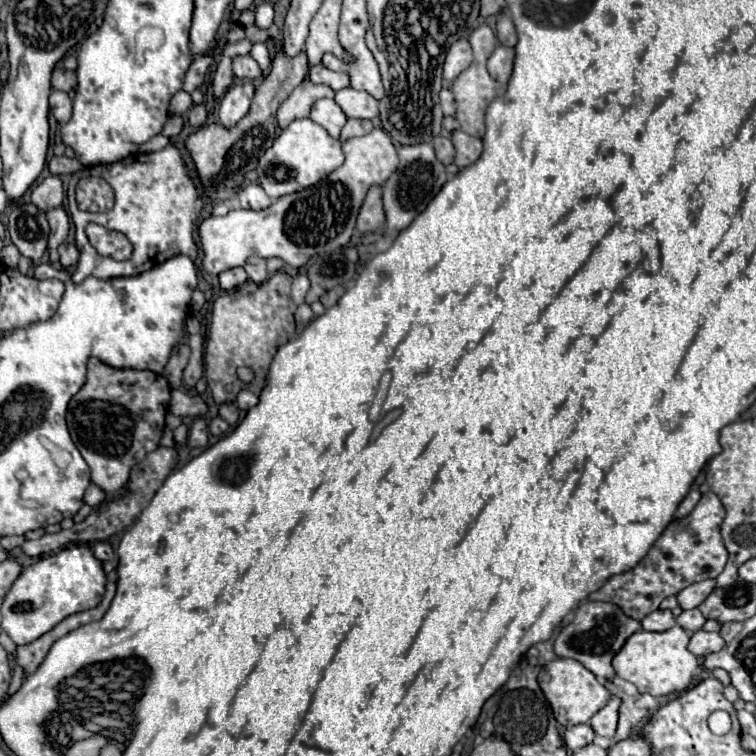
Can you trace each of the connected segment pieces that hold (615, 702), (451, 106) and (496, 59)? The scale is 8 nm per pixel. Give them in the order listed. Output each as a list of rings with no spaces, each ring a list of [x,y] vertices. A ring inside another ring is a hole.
[[[612,696],[608,704],[590,718],[590,726],[598,736],[606,736],[606,738],[614,736],[618,724],[618,706],[620,706],[620,698]]]
[[[444,88],[444,90],[440,92],[440,106],[442,106],[444,116],[454,116],[454,114],[456,114],[456,102],[454,102],[452,90]]]
[[[498,46],[488,58],[488,72],[494,80],[506,86],[512,76],[512,64],[514,64],[514,48]]]

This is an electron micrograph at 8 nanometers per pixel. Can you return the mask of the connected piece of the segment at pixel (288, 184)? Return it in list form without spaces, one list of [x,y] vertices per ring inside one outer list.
[[[310,118],[294,120],[282,134],[274,140],[274,144],[266,150],[258,164],[258,180],[268,196],[280,198],[284,194],[298,192],[320,182],[324,176],[334,172],[344,162],[340,140],[328,136],[328,132],[312,122]]]

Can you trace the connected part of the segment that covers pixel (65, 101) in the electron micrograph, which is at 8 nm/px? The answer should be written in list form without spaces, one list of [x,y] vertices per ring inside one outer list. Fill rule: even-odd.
[[[52,92],[50,94],[50,112],[58,120],[58,124],[66,124],[72,116],[72,100],[66,92]]]

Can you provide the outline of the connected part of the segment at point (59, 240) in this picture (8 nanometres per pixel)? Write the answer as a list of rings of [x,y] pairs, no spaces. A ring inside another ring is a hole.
[[[62,206],[46,212],[46,216],[48,216],[48,222],[50,222],[50,238],[48,238],[50,264],[58,266],[56,264],[56,260],[58,260],[56,248],[66,242],[66,236],[68,236],[68,230],[70,230],[70,220],[68,220],[68,214],[66,214],[66,210]]]

